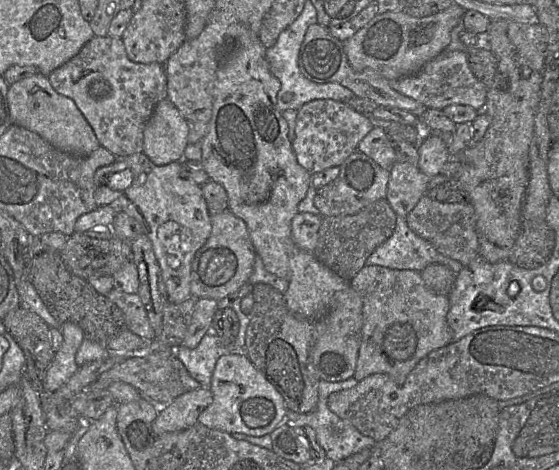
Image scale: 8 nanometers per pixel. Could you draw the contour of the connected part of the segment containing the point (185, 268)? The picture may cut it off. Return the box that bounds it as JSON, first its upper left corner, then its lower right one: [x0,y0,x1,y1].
[115,152,211,303]

